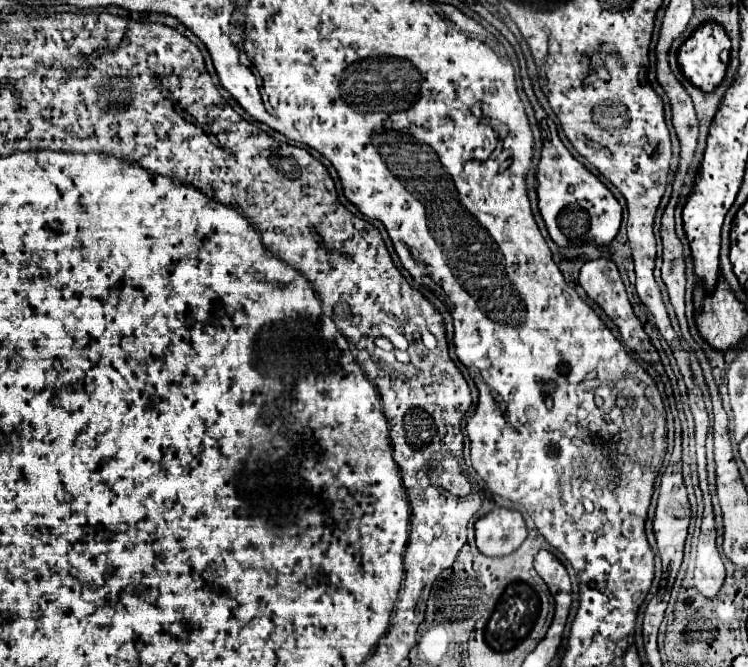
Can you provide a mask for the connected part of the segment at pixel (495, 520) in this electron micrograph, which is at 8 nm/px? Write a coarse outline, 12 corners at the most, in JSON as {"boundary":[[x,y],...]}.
{"boundary":[[495,509],[475,523],[487,557],[511,555],[527,537],[515,509]]}

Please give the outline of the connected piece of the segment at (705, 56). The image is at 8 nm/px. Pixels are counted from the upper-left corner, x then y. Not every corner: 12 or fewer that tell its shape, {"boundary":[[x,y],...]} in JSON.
{"boundary":[[705,23],[679,47],[683,75],[713,93],[725,79],[731,41]]}

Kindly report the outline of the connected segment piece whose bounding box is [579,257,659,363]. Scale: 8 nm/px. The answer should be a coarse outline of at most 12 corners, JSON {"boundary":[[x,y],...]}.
{"boundary":[[611,259],[587,261],[579,285],[619,327],[627,347],[657,363]]}

